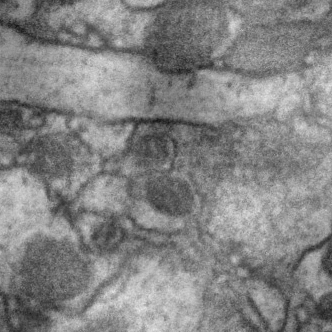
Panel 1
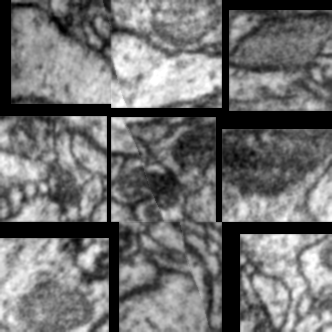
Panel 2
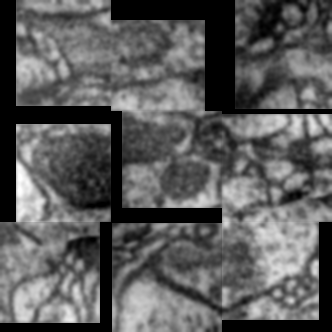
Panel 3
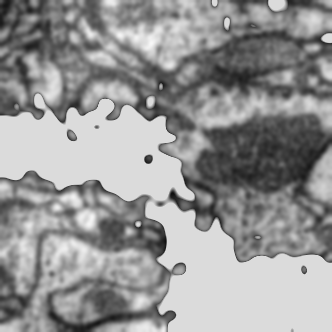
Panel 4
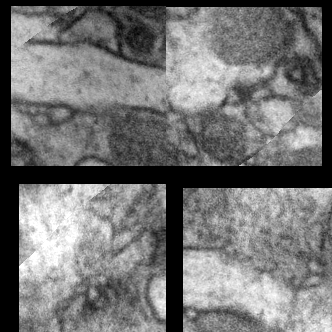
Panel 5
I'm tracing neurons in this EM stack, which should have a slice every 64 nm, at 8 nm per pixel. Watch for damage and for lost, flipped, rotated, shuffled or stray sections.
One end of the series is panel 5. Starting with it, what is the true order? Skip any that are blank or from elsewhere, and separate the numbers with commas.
5, 1, 2, 3, 4

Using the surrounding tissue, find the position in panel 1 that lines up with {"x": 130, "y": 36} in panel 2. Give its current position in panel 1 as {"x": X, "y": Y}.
{"x": 134, "y": 54}

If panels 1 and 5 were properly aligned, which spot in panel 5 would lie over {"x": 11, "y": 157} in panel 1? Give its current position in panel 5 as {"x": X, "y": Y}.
{"x": 180, "y": 122}

